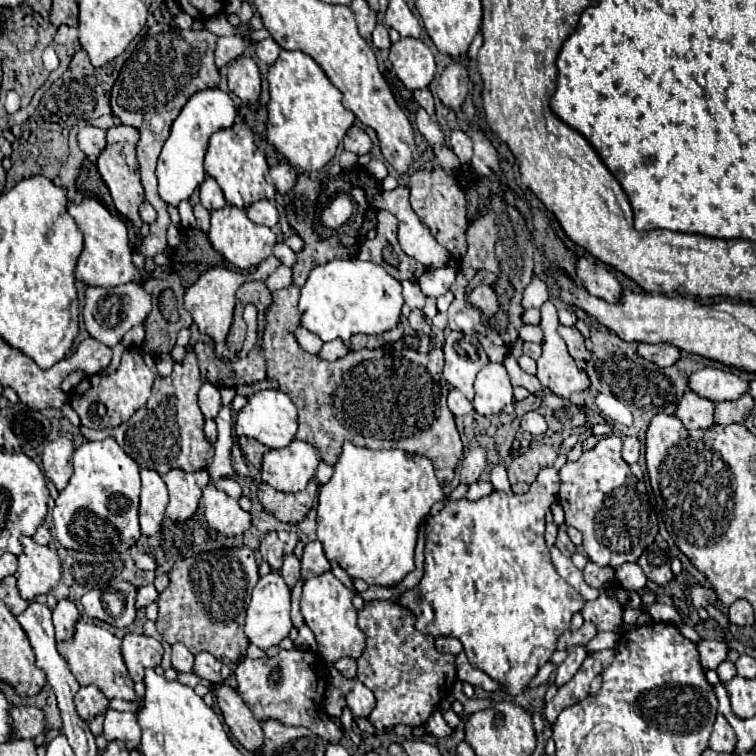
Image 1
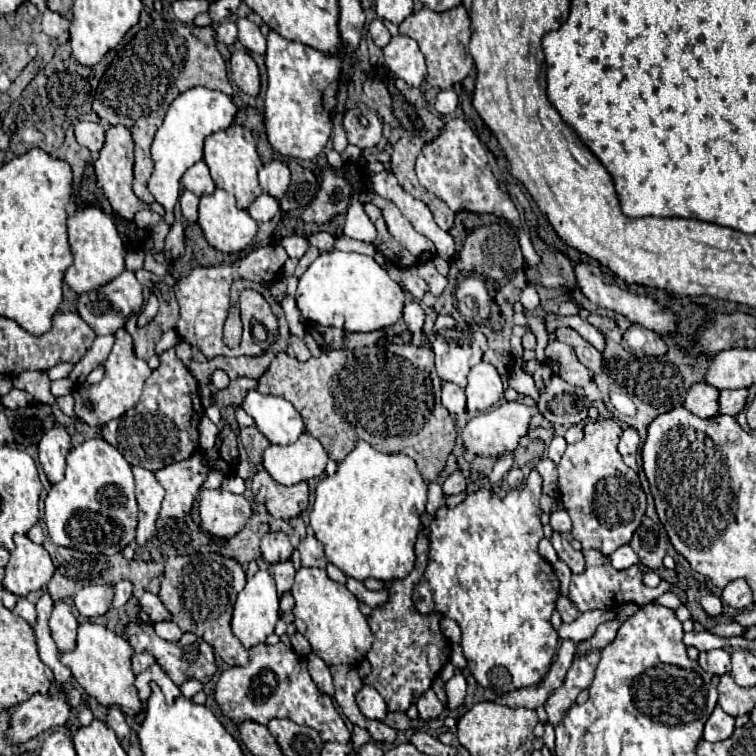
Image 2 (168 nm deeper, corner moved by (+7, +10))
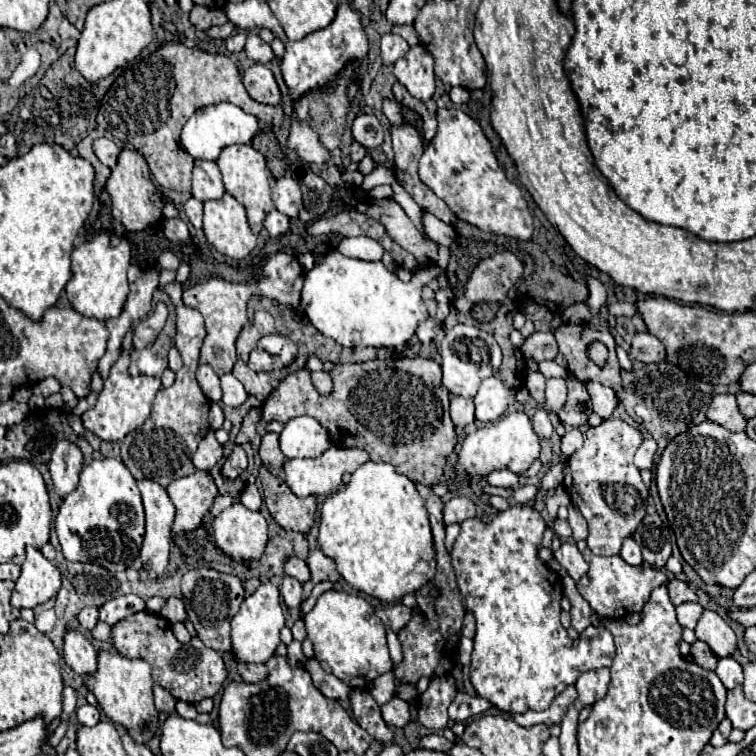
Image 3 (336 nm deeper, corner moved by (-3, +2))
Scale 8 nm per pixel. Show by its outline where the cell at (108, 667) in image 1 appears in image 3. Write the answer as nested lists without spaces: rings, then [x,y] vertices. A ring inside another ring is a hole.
[[[100,650],[98,668],[96,672],[86,676],[86,686],[96,696],[98,706],[104,710],[104,714],[112,722],[122,724],[136,742],[144,744],[156,734],[158,710],[152,698],[152,676],[150,676],[150,666],[146,660],[140,660],[140,658],[132,660],[112,650]]]

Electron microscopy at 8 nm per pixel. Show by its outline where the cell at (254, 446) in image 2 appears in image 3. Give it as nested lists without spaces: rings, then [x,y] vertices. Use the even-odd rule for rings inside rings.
[[[268,432],[262,436],[258,456],[262,460],[262,466],[266,466],[274,476],[282,476],[282,464],[286,460],[286,456],[282,454],[282,450],[278,446],[278,434]]]

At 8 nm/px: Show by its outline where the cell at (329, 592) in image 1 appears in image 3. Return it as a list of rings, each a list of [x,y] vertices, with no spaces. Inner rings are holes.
[[[328,590],[304,616],[304,624],[308,638],[314,644],[314,658],[326,672],[332,672],[350,688],[366,688],[374,678],[392,670],[384,624],[376,618],[374,608],[364,598]]]

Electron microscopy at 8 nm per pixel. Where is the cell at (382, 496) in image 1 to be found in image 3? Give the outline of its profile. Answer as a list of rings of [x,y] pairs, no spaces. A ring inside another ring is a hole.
[[[368,460],[352,474],[352,480],[346,486],[338,488],[334,494],[326,498],[320,510],[318,542],[322,552],[336,562],[340,576],[352,588],[366,592],[388,604],[398,602],[404,594],[414,594],[436,574],[436,560],[434,560],[434,546],[426,504],[420,492],[416,490],[414,482],[408,476],[396,472],[396,468],[386,462]],[[420,560],[428,562],[428,572],[424,574],[416,572],[416,564]]]

